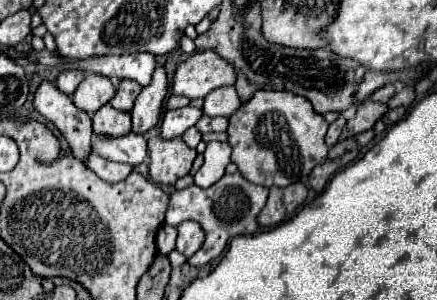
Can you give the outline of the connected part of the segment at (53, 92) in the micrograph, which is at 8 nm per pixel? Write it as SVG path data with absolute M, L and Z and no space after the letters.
M42 82L34 96L36 110L50 120L62 136L68 140L72 154L78 160L84 160L90 152L92 138L92 118L78 110L70 96L62 94L52 82Z

